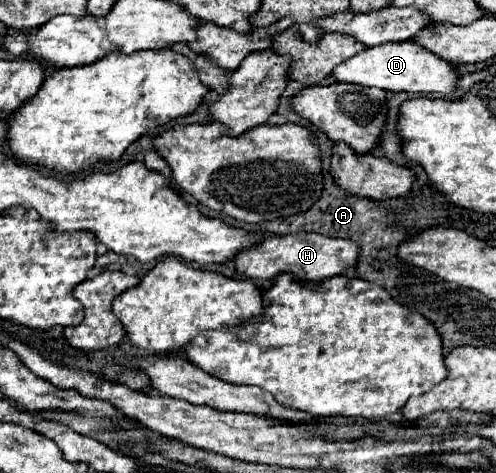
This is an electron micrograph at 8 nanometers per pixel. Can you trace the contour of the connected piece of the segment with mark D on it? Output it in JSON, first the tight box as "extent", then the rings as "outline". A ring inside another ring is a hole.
{"extent":[332,42,458,94],"outline":[[[398,42],[398,44],[380,44],[374,48],[366,48],[352,56],[350,60],[336,66],[332,76],[338,82],[352,82],[362,86],[376,86],[390,92],[410,92],[410,94],[452,94],[458,88],[458,70],[454,64],[442,60],[440,56],[432,54],[424,46],[416,42]]]}

